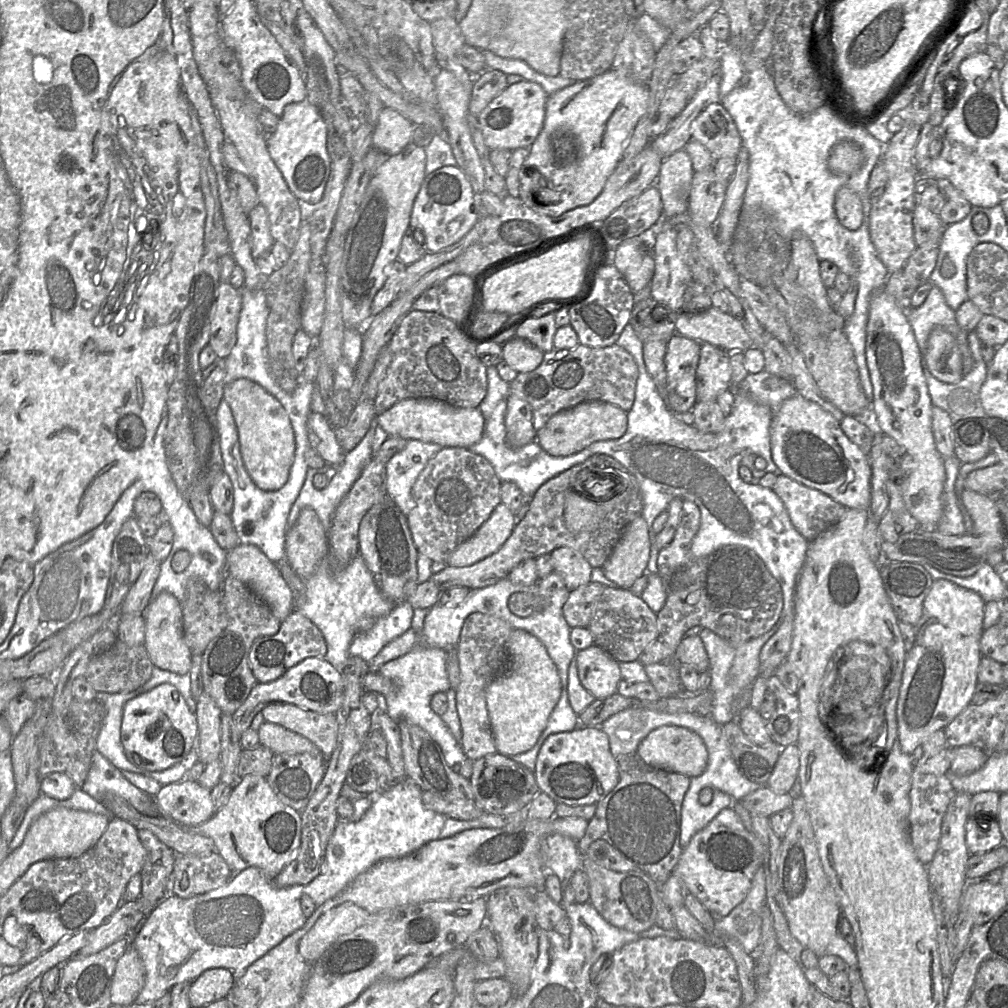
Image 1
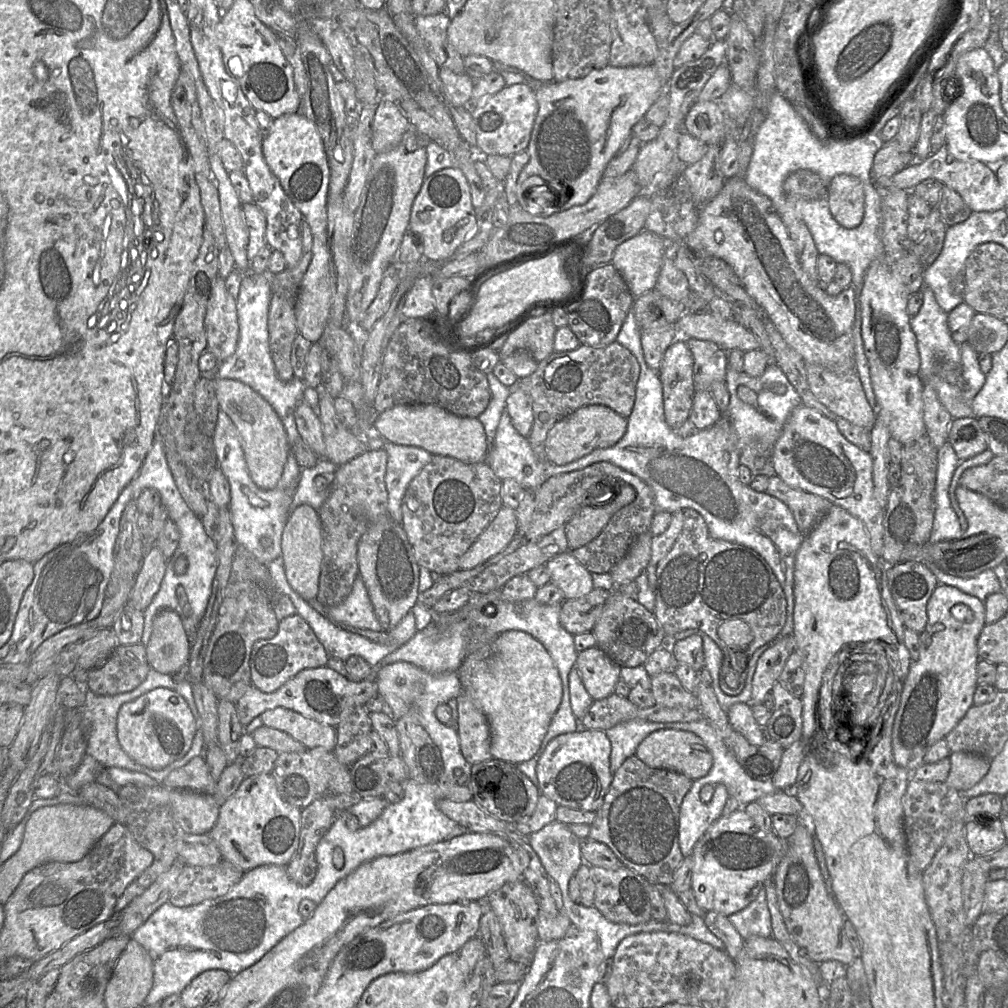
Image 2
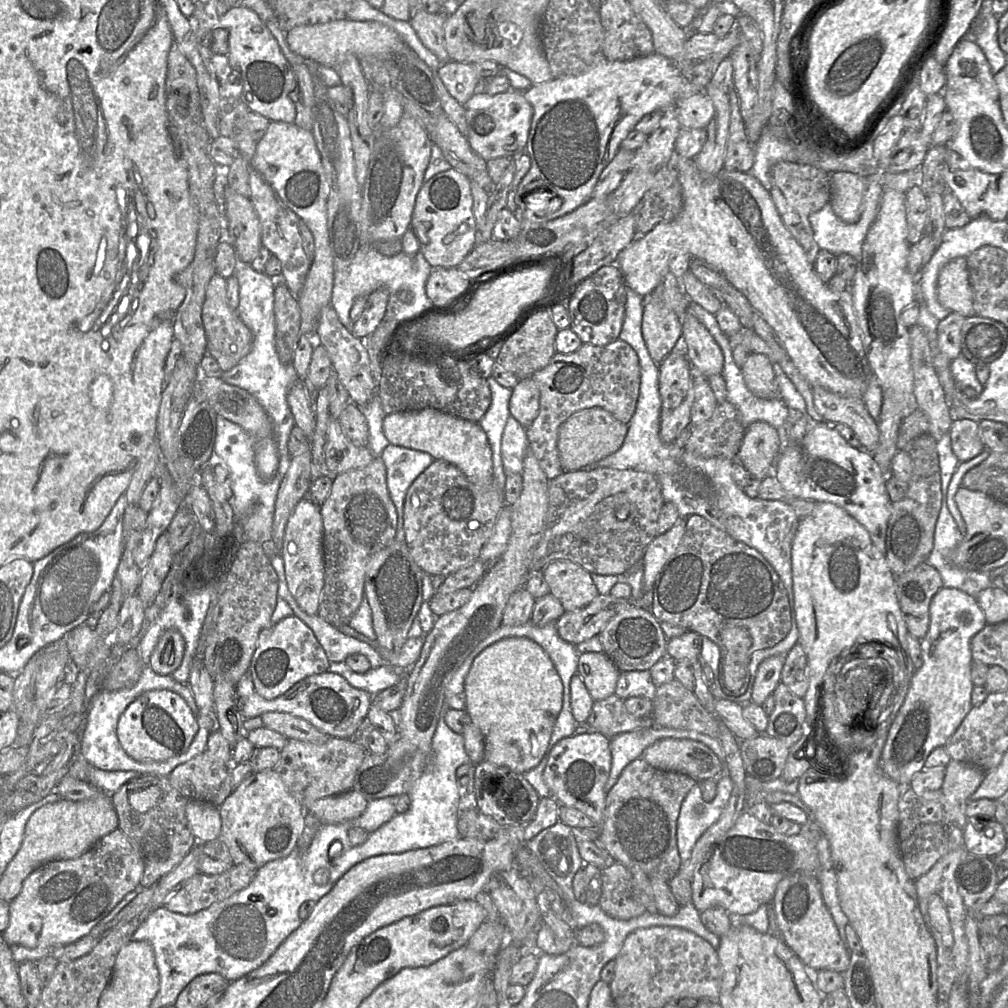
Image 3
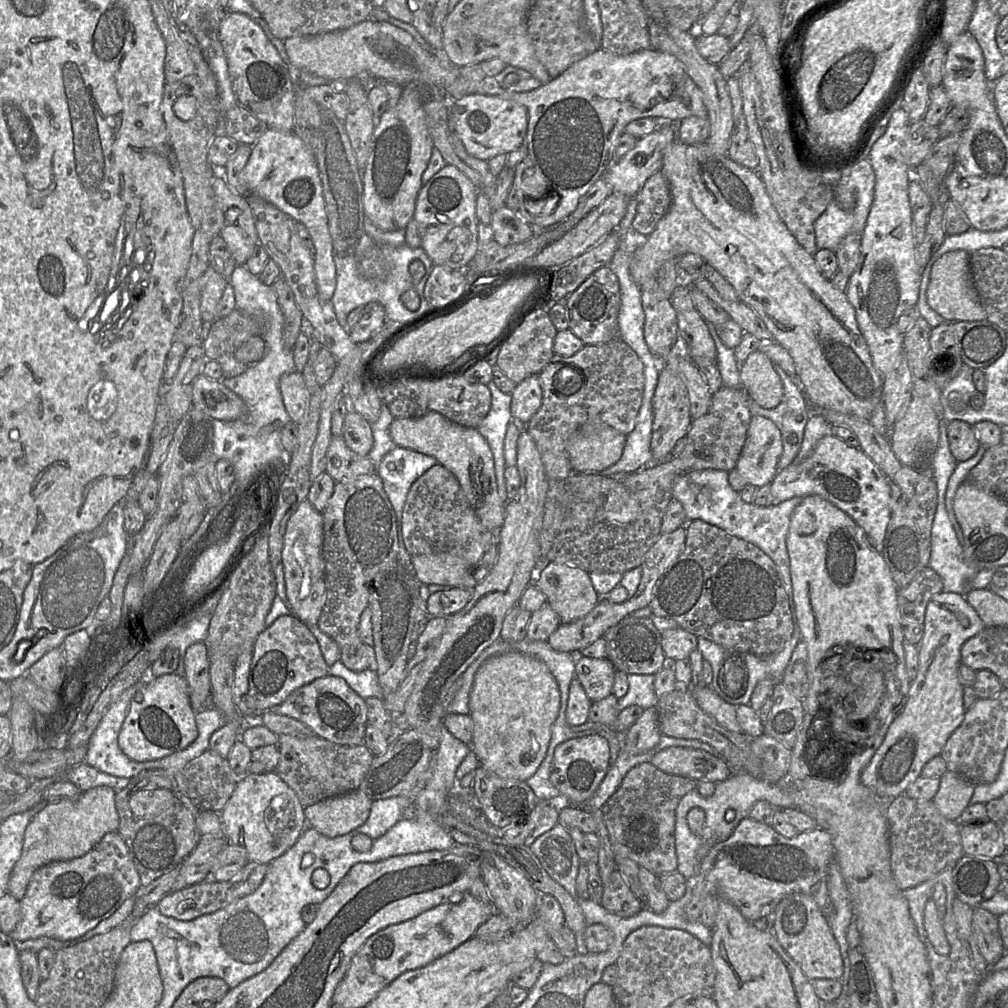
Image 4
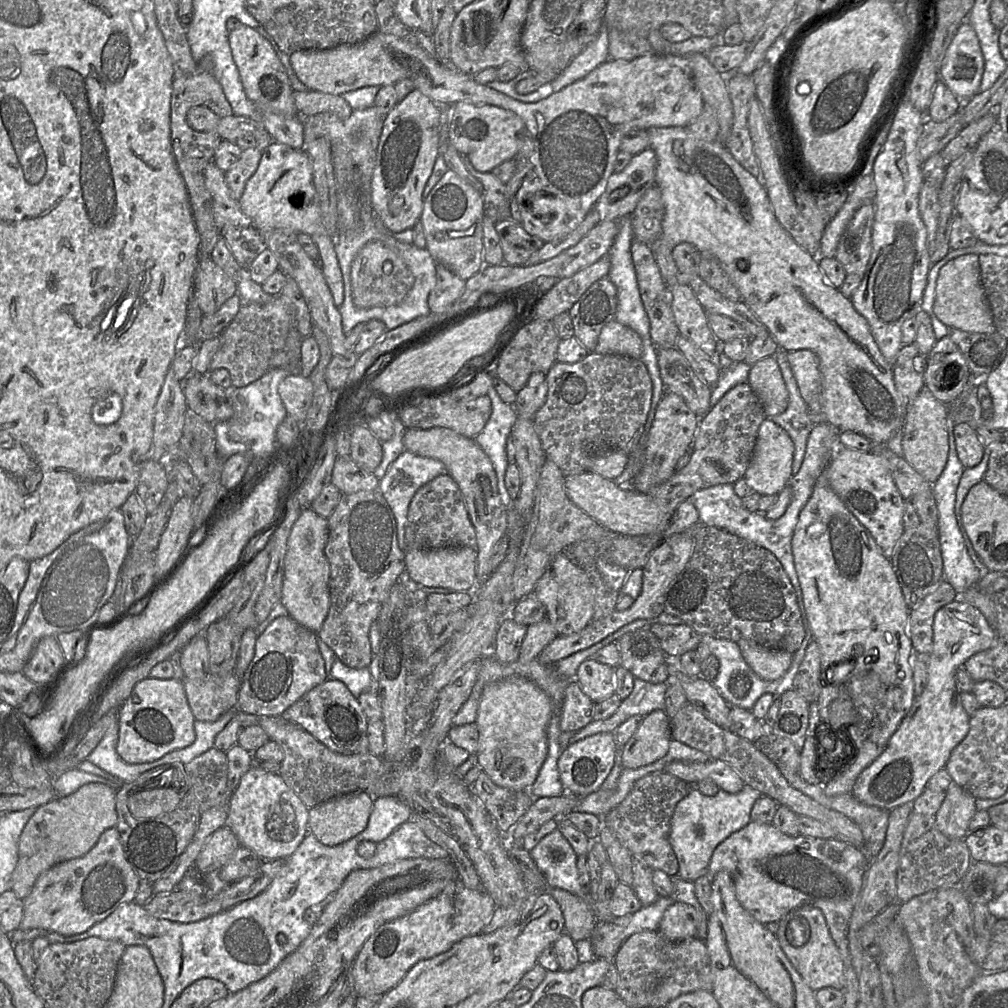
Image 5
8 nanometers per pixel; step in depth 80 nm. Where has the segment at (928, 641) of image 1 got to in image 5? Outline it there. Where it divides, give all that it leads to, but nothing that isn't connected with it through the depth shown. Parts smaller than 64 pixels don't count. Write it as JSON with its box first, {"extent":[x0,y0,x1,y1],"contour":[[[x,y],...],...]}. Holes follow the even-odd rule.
{"extent":[851,597,997,811],"contour":[[[959,597],[936,612],[933,648],[925,658],[927,685],[884,751],[858,776],[851,793],[858,801],[887,811],[912,804],[927,788],[930,778],[946,767],[953,749],[970,727],[970,716],[961,704],[956,686],[956,672],[971,656],[992,647],[997,639],[996,631],[981,611]]]}

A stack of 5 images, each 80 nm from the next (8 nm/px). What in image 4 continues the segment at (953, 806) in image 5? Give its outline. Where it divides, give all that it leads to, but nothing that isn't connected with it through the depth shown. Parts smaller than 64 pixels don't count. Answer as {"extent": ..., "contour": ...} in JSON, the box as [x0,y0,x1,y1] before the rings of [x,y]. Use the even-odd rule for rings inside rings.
{"extent":[933,770,975,821],"contour":[[[948,770],[941,776],[933,802],[945,818],[959,821],[963,811],[970,805],[975,786],[958,773]]]}

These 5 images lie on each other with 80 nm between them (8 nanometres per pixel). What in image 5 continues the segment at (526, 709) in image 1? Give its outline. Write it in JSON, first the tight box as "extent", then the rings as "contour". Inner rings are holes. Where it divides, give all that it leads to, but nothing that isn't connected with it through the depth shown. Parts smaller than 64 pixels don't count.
{"extent":[478,678,551,790],"contour":[[[508,678],[485,687],[478,708],[478,764],[498,786],[529,790],[547,757],[546,729],[551,718],[551,701],[535,683],[525,678]]]}

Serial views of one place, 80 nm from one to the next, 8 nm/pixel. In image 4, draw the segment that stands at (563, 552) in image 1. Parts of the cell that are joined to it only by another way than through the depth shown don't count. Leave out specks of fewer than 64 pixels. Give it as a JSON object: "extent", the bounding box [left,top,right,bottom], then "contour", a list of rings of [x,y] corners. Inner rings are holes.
{"extent":[534,562,601,623],"contour":[[[566,562],[546,563],[537,571],[534,582],[546,596],[561,623],[570,623],[584,617],[601,598],[594,589],[589,573]]]}

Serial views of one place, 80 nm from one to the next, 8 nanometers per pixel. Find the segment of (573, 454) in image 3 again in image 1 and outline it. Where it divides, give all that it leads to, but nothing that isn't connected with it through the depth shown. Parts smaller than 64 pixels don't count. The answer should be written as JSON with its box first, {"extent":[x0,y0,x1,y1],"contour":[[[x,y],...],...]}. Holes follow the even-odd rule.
{"extent":[536,401,627,456],"contour":[[[588,401],[553,415],[537,432],[536,441],[551,456],[575,454],[597,441],[621,438],[627,431],[627,412],[611,403]]]}

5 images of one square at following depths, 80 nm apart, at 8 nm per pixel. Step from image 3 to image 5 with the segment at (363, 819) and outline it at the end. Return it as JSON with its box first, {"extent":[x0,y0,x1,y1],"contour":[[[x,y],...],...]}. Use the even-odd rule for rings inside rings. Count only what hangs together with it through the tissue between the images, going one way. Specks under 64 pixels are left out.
{"extent":[357,797,411,844],"contour":[[[400,797],[375,798],[368,825],[358,834],[357,842],[363,837],[372,838],[371,841],[376,844],[385,840],[400,825],[409,821],[411,814],[410,806]]]}

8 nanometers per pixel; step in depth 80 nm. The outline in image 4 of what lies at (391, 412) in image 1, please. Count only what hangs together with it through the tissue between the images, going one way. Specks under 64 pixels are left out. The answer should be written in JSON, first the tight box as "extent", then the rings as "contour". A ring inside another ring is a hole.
{"extent":[389,412,506,542],"contour":[[[438,412],[419,418],[394,418],[389,434],[396,446],[433,457],[458,480],[481,524],[494,536],[495,542],[506,517],[506,503],[499,496],[494,458],[491,449],[477,428],[456,424]]]}

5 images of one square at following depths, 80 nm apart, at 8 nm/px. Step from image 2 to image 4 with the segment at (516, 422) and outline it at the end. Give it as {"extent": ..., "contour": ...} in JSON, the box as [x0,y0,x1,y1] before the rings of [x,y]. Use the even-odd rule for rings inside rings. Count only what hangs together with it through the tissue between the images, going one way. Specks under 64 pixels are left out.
{"extent":[511,375,542,426],"contour":[[[532,375],[516,385],[512,392],[511,414],[513,420],[525,426],[542,404],[542,388],[539,376]]]}

